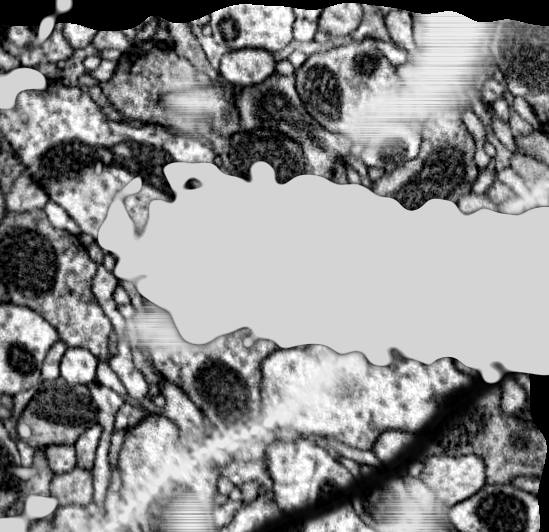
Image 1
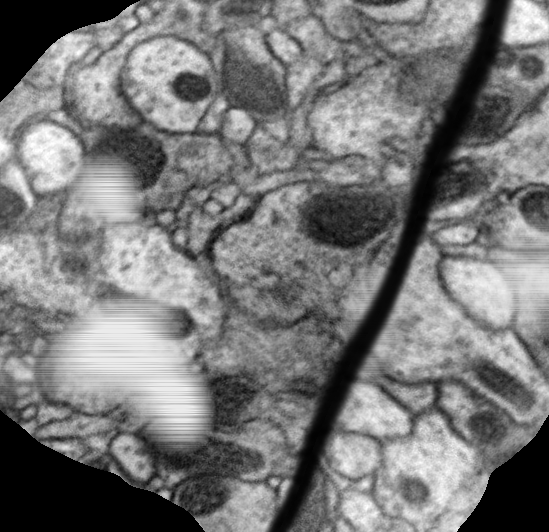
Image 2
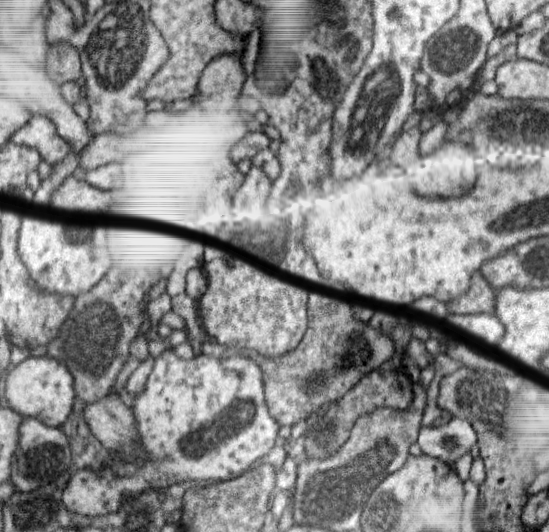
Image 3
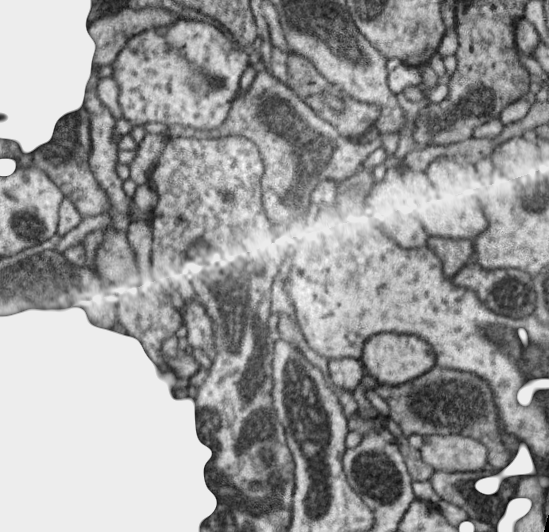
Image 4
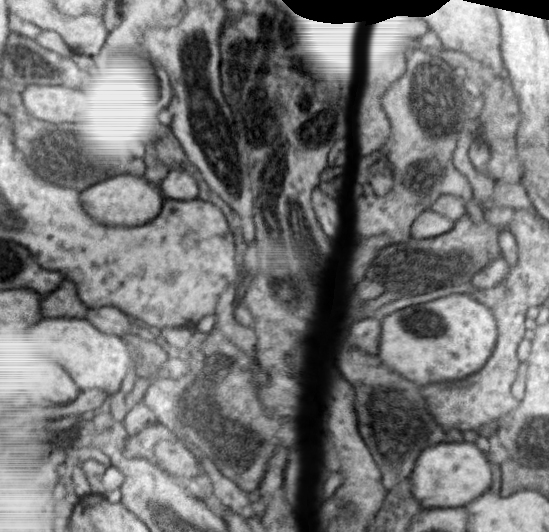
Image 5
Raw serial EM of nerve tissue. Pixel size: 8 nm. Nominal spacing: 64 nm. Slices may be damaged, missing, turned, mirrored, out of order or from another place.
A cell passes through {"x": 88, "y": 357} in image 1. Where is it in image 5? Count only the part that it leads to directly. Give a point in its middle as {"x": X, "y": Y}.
{"x": 369, "y": 288}

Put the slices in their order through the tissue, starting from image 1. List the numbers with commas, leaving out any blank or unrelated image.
1, 2, 3, 4, 5

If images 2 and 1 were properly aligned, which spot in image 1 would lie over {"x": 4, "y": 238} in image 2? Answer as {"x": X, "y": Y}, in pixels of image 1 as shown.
{"x": 2, "y": 119}

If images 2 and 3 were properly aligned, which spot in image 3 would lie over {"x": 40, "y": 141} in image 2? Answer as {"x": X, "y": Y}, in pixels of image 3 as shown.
{"x": 19, "y": 388}

